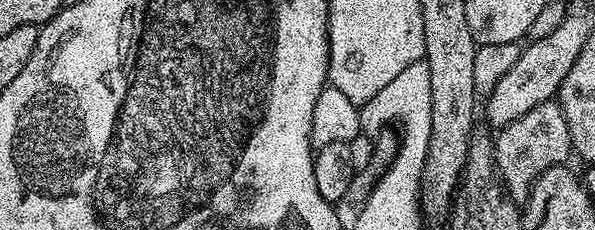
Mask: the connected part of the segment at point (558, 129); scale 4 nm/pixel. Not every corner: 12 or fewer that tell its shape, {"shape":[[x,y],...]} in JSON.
{"shape":[[559,100],[538,103],[494,137],[513,201],[573,156]]}

